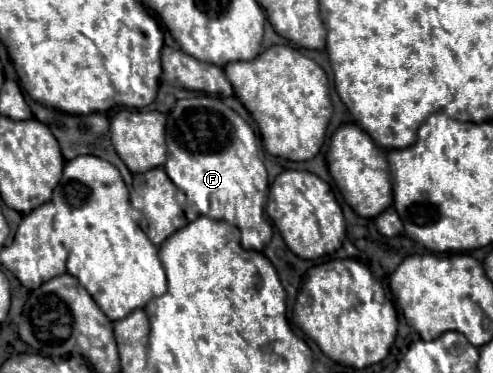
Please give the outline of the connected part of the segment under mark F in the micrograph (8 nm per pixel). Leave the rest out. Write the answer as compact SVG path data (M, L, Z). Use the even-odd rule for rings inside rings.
M198 95L180 99L168 113L166 145L168 161L164 169L186 195L184 213L188 221L194 221L198 215L228 221L240 229L244 249L262 251L272 237L272 227L264 215L268 173L252 127L218 97Z

